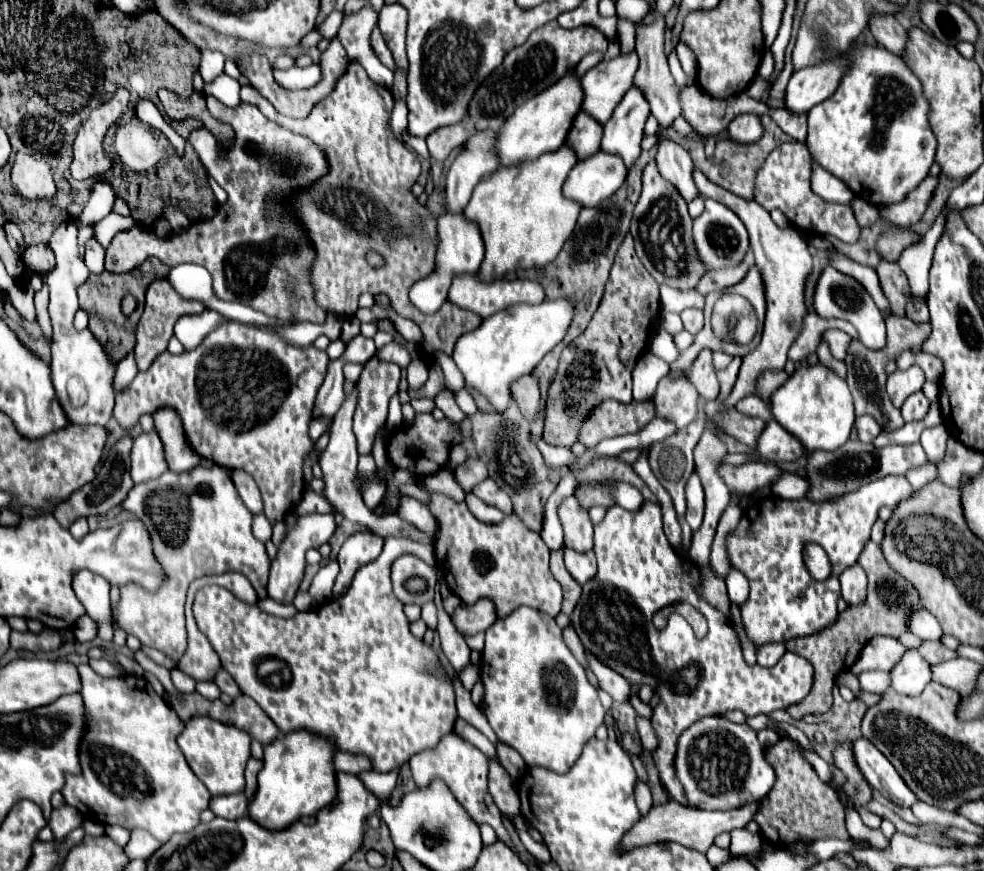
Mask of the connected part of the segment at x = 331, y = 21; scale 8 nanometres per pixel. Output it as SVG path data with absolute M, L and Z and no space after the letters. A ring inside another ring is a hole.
M334 10L334 12L332 12L316 30L318 30L326 40L330 40L330 38L336 36L340 24L342 24L342 12L340 12L340 10Z

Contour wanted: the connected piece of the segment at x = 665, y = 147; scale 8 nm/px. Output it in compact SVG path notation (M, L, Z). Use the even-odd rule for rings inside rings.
M660 142L656 166L660 176L670 182L686 202L692 202L698 196L698 188L692 178L694 164L682 146L672 142Z

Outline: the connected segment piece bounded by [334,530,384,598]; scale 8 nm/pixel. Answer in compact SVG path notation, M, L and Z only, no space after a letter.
M366 530L362 534L352 534L344 542L344 546L340 548L340 554L338 554L340 574L334 584L334 598L348 592L356 570L360 566L368 564L370 560L376 560L382 552L382 546L384 546L384 538L370 532L370 530Z

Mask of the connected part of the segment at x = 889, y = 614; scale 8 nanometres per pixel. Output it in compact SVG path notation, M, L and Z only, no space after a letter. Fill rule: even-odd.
M868 542L864 552L858 558L858 564L866 570L868 574L868 594L866 600L858 606L848 606L844 612L840 612L838 622L828 628L828 632L818 632L816 636L806 636L804 640L788 640L786 650L794 652L802 658L806 658L814 666L814 684L810 694L798 702L786 708L786 712L794 718L800 720L806 714L824 714L832 706L832 688L834 680L840 672L848 670L864 644L876 634L890 634L890 636L900 636L908 630L908 620L916 610L922 610L922 598L916 592L916 588L904 580L884 558L882 548L874 542Z

